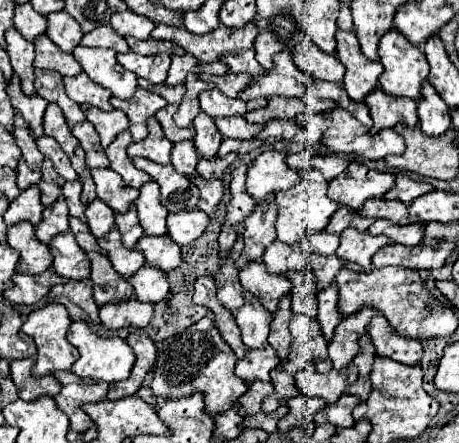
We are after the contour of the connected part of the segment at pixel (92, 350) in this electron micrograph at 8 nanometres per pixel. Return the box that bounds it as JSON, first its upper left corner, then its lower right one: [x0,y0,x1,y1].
[67,321,135,383]

